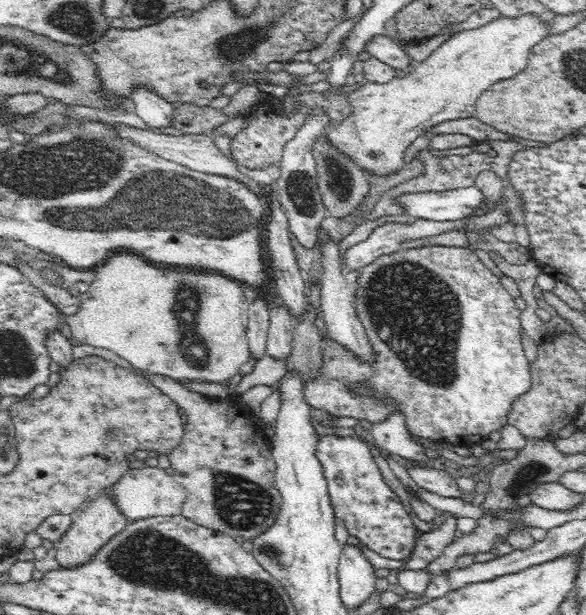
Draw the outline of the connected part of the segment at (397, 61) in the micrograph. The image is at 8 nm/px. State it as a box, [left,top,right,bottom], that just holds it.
[365,35,412,71]

